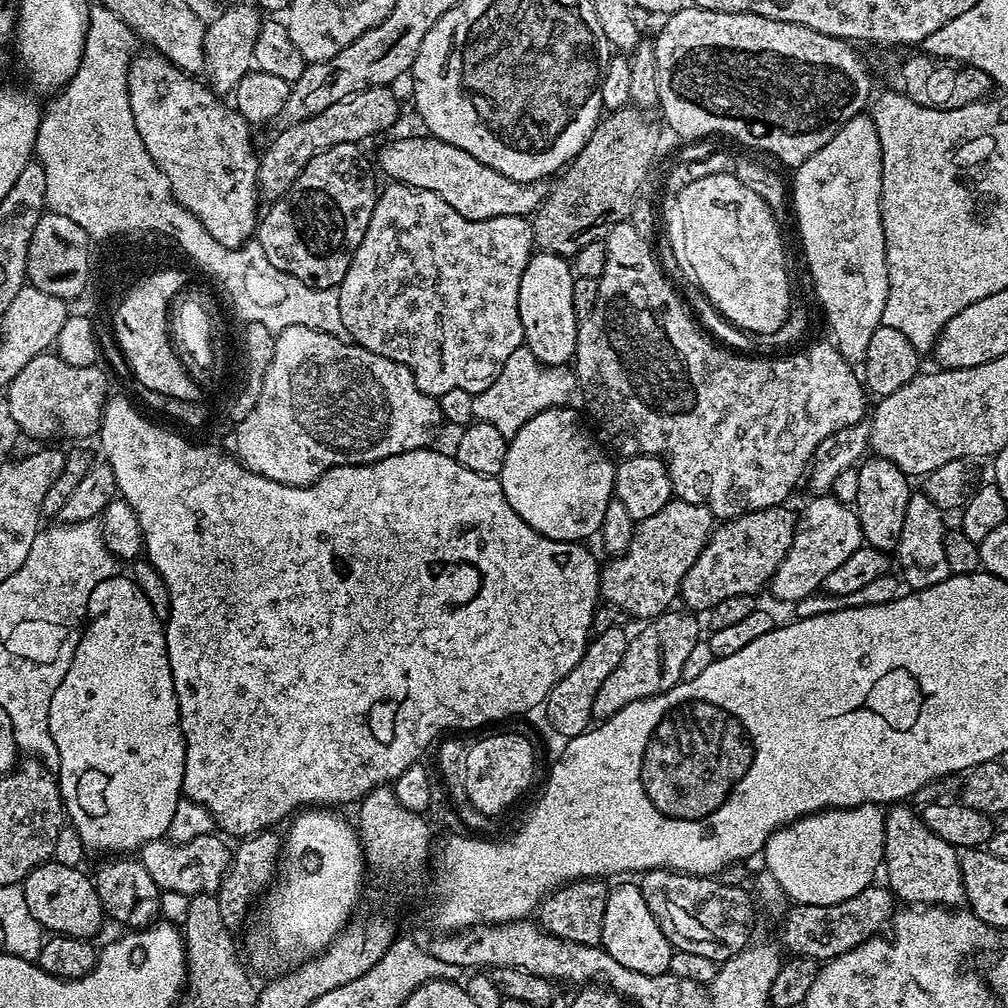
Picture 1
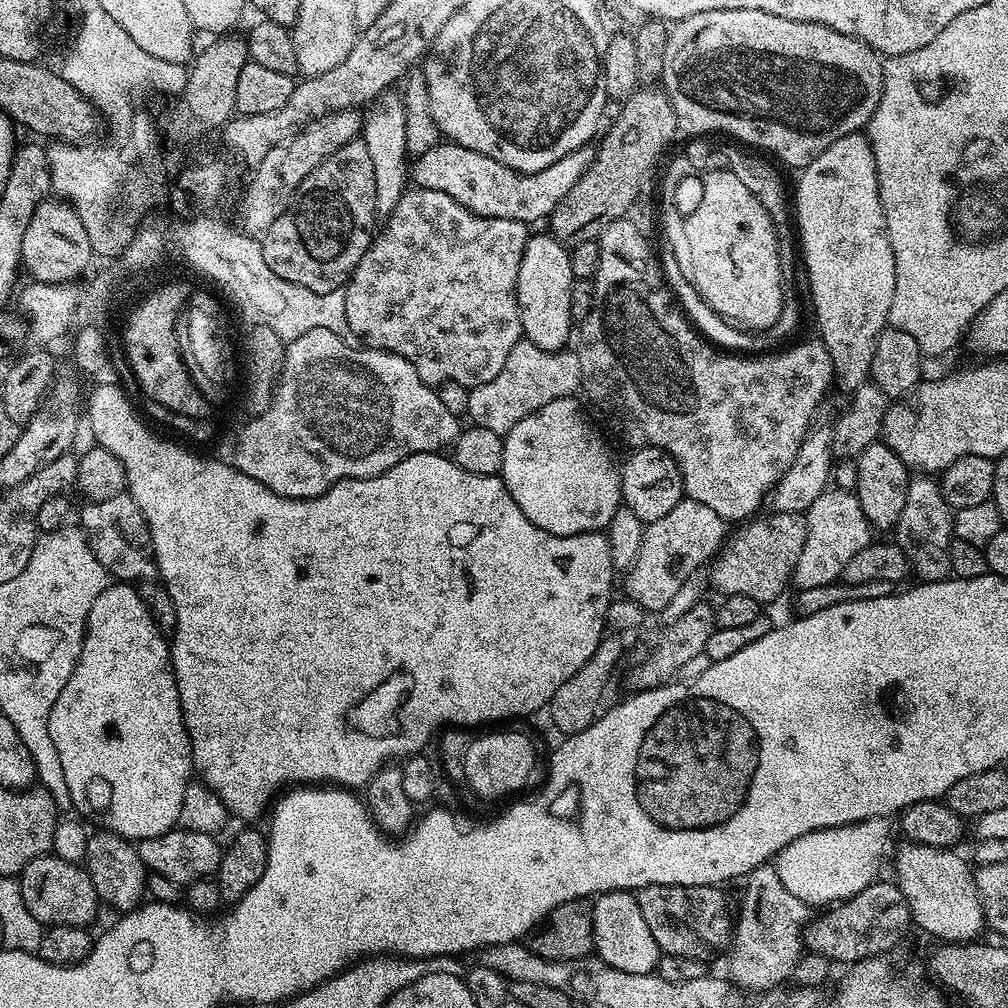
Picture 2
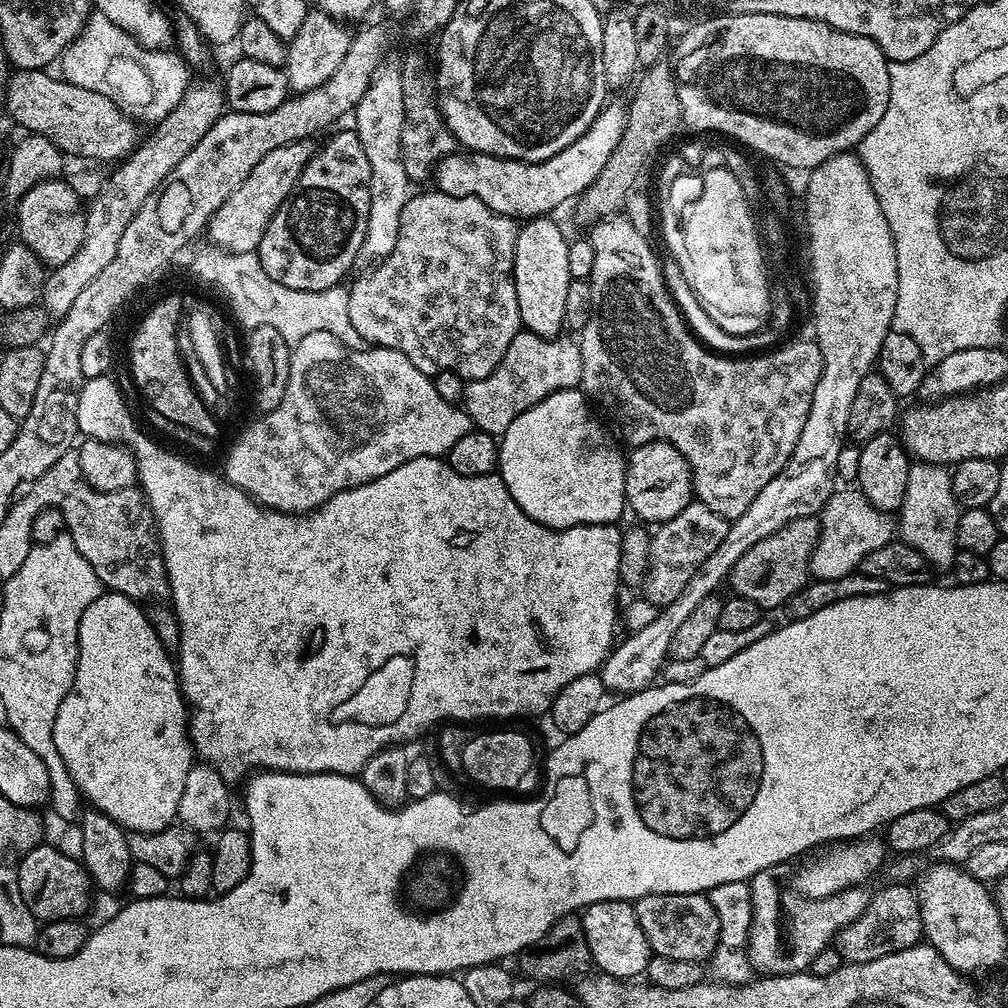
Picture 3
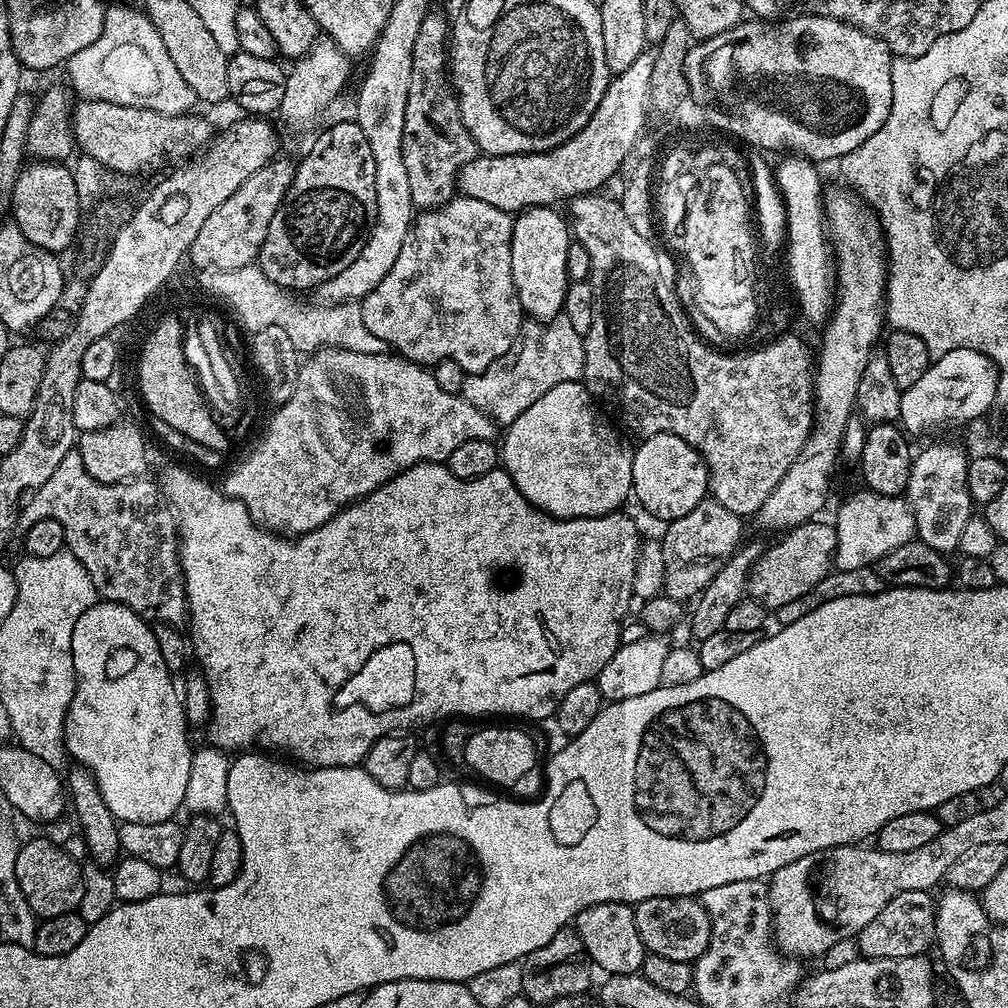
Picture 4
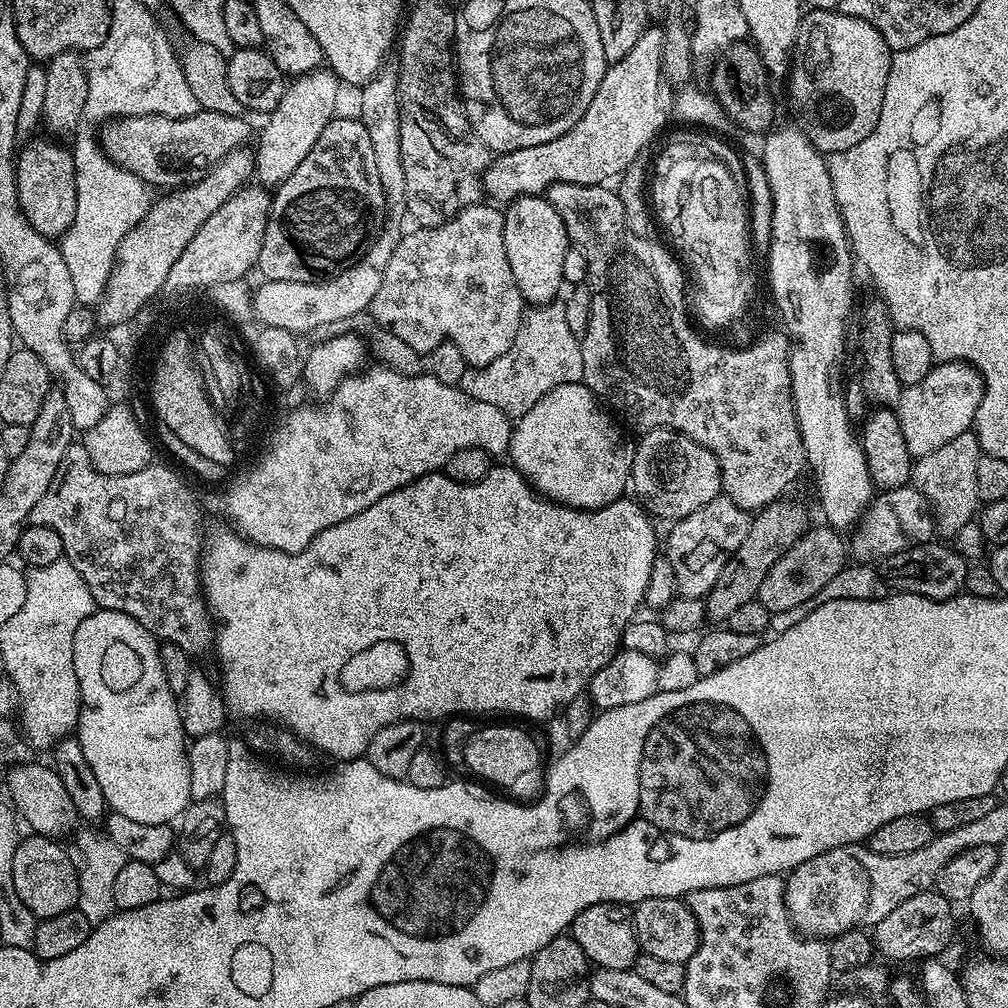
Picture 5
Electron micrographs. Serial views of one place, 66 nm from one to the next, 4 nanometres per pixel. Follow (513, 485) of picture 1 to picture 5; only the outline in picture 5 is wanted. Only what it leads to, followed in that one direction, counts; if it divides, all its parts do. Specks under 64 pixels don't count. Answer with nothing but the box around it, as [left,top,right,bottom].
[508,382,636,508]

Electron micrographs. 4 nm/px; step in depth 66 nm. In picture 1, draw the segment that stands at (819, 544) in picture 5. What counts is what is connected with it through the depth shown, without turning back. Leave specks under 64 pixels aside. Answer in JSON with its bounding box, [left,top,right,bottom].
[679,504,797,614]

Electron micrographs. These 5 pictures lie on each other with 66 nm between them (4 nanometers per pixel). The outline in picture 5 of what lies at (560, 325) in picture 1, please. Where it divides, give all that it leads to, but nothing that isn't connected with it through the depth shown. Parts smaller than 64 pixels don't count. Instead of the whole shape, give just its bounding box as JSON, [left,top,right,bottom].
[503,195,570,305]

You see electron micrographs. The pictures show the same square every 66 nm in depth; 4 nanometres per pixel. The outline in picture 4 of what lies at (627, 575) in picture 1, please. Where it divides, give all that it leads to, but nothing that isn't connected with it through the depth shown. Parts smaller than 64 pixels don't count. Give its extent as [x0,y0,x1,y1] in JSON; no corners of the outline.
[660,498,741,602]

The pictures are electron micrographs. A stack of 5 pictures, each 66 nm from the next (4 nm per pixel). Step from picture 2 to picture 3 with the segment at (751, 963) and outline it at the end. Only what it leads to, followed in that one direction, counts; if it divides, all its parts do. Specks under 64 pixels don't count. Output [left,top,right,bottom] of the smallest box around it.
[748,871,870,976]

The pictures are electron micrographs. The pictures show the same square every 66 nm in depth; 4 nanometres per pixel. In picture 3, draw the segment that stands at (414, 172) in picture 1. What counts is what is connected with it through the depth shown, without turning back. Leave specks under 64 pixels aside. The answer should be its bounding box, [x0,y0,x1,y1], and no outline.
[435,103,628,222]

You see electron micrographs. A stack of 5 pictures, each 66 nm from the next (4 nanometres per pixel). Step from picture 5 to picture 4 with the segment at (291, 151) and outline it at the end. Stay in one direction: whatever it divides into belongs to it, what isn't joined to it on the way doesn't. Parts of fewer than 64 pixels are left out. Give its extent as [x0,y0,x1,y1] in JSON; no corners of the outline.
[278,38,349,128]

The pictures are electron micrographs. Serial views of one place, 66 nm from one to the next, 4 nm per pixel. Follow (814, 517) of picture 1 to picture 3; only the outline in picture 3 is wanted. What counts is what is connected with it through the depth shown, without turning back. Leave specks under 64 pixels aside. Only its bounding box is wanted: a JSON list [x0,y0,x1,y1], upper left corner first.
[811,486,894,580]

